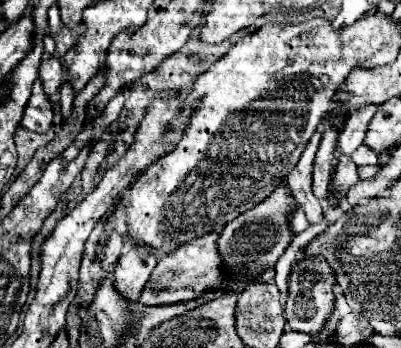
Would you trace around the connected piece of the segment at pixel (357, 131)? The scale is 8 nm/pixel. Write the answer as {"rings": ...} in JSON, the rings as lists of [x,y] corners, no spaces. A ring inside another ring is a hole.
{"rings":[[[365,106],[365,108],[359,108],[345,124],[345,128],[341,130],[339,134],[339,146],[337,150],[341,154],[353,154],[361,144],[363,144],[363,138],[365,138],[365,132],[367,132],[367,122],[371,120],[371,116],[377,112],[379,106]]]}

